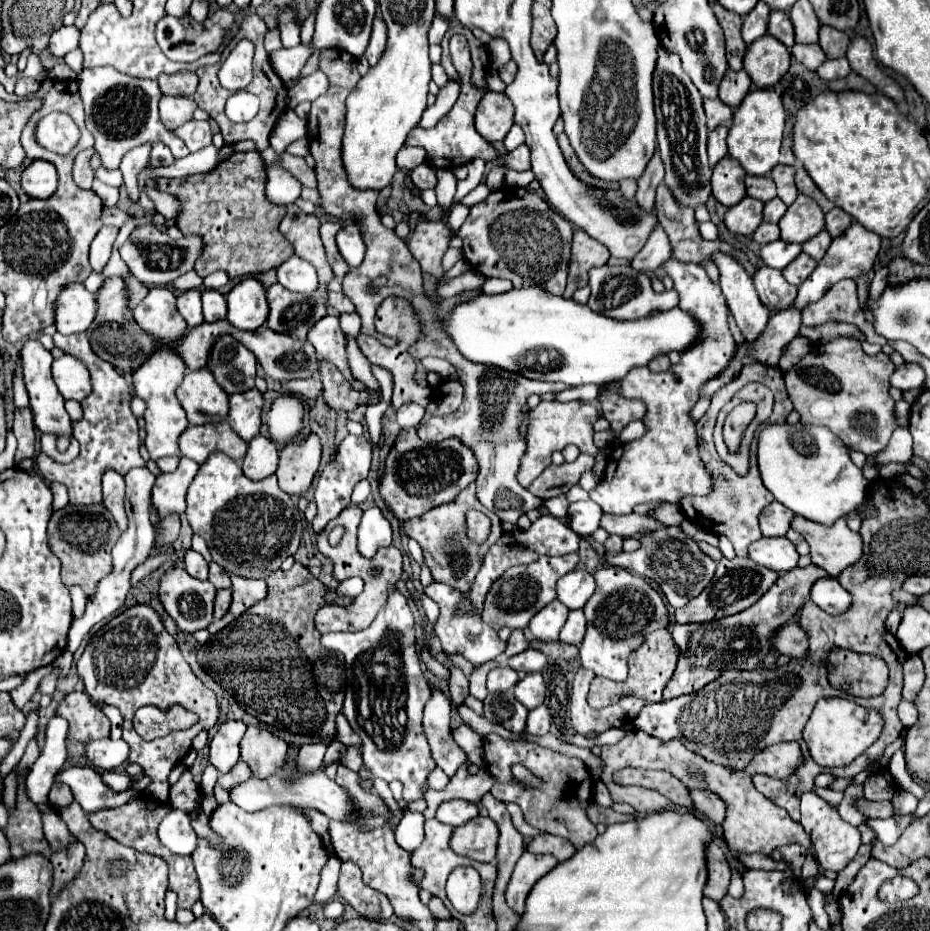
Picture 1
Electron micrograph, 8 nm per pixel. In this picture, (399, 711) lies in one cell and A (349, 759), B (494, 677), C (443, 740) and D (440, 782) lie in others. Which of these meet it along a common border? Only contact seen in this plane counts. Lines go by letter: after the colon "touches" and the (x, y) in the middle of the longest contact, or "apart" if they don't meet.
A: touches (362, 756)
B: apart
C: touches (424, 730)
D: touches (430, 773)

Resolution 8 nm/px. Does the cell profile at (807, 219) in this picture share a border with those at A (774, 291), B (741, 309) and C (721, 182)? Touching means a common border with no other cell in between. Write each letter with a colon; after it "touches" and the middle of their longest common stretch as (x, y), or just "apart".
A: apart
B: apart
C: apart

